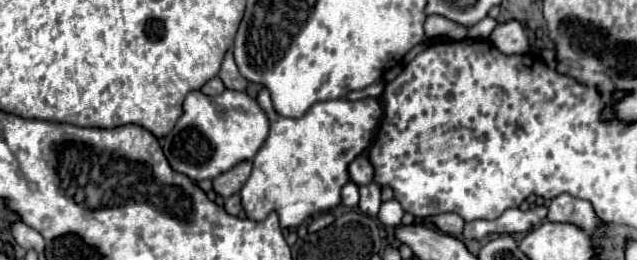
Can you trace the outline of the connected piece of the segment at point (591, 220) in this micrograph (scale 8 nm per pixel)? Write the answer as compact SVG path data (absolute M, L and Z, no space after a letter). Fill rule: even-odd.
M561 194L551 200L547 220L549 222L569 222L591 234L597 232L599 236L603 236L603 232L605 232L603 226L597 226L599 218L593 212L591 204L587 200L571 196L571 194Z

